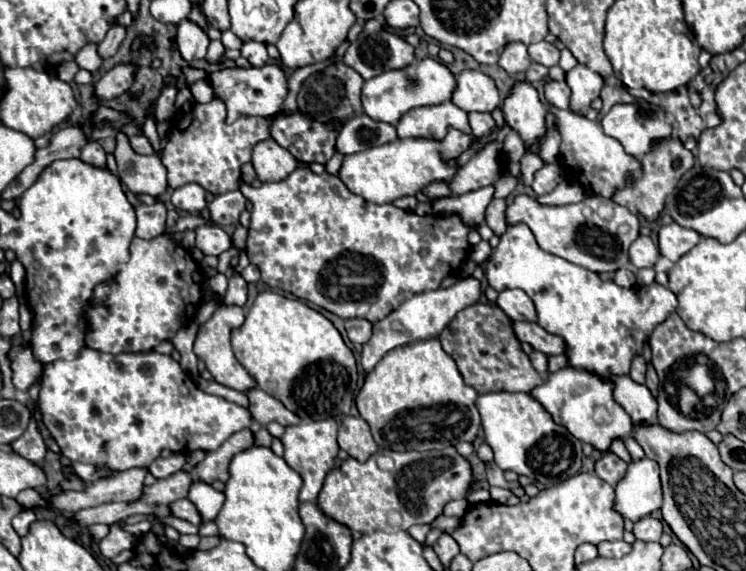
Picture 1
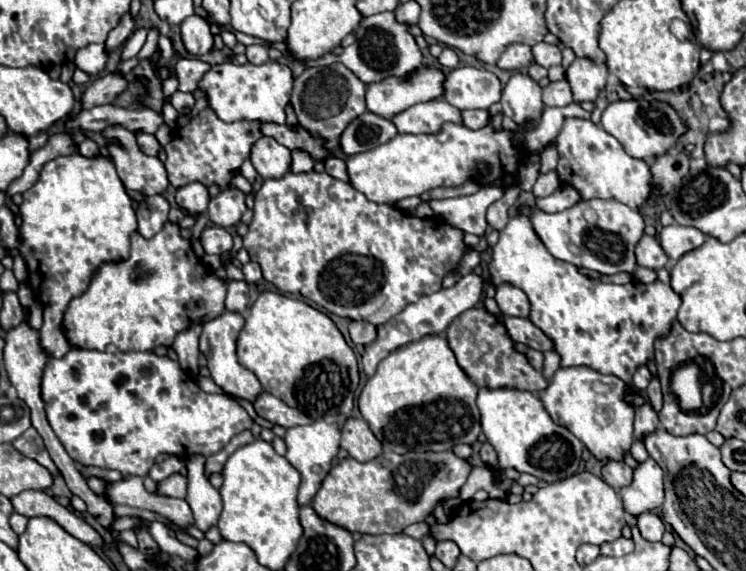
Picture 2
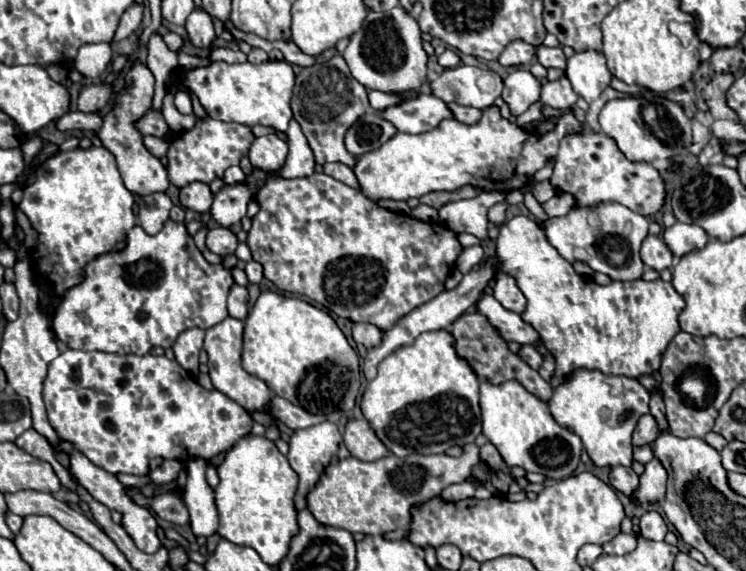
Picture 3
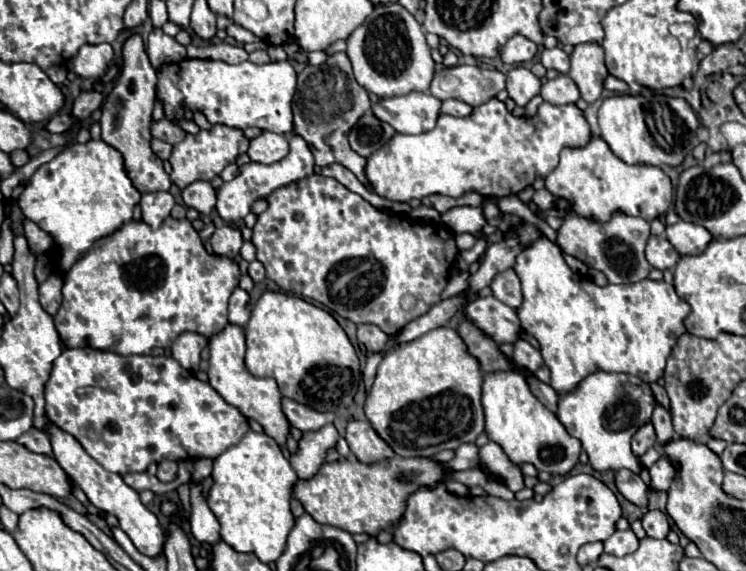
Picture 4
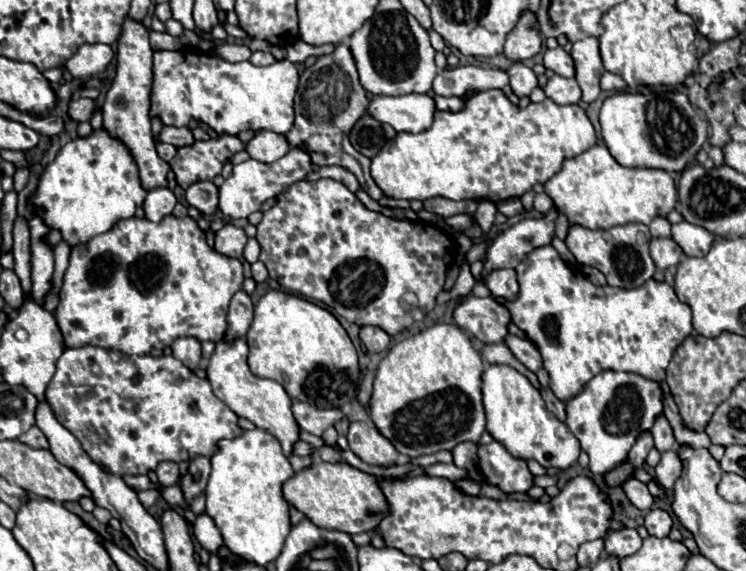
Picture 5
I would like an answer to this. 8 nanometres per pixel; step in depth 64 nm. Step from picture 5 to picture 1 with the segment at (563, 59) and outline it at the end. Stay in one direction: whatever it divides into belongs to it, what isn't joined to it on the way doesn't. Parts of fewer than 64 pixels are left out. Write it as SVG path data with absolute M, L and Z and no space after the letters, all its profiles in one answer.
M536 42L536 44L530 44L528 46L528 54L534 62L542 64L542 66L554 66L558 64L560 60L560 52L554 44L548 44L548 42Z

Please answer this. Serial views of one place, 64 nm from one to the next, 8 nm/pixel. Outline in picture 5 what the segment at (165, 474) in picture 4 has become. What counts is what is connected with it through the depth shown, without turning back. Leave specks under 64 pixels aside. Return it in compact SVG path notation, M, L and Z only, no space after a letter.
M176 462L158 464L156 474L158 474L158 482L162 486L172 486L172 484L178 484L178 480L180 480L180 470L178 470Z

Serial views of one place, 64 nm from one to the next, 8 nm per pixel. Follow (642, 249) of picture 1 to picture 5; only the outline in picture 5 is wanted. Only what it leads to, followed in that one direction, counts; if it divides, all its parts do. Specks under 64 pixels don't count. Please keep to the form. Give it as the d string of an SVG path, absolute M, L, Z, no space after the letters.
M654 238L650 242L650 256L658 268L666 270L678 266L684 252L672 238Z

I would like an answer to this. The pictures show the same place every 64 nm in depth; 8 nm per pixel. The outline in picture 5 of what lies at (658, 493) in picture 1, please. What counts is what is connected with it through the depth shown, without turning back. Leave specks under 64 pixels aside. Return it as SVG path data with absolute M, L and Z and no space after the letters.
M676 450L662 452L662 460L656 466L656 480L664 490L670 490L674 482L680 478L682 470L684 470L684 464L680 464L680 456Z

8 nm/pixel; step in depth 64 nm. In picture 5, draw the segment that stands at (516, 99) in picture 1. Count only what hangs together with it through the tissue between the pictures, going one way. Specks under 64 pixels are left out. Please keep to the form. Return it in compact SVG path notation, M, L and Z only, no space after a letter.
M514 62L508 70L508 76L510 76L510 86L518 96L528 96L538 86L536 74L522 62Z

